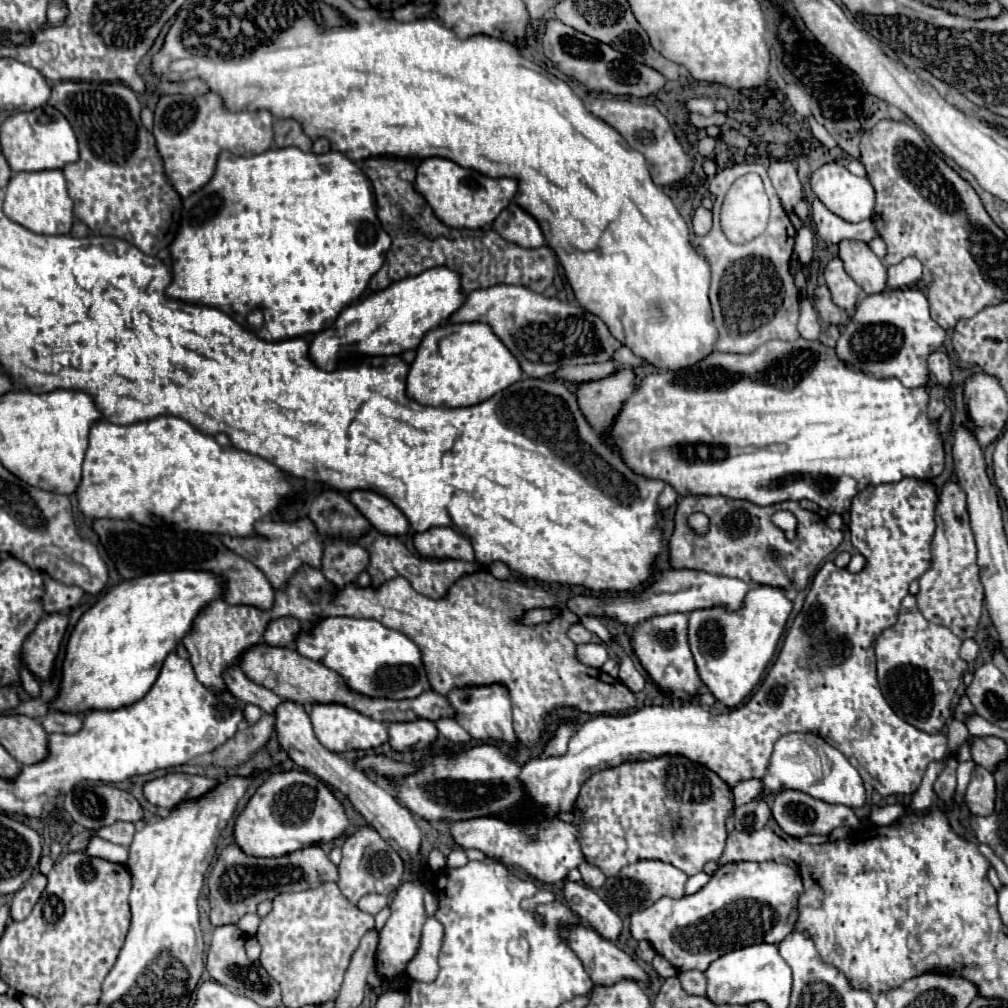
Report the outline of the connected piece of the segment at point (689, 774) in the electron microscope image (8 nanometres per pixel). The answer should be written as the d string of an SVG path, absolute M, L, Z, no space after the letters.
M661 755L649 761L631 761L591 775L577 797L573 815L585 859L597 865L607 877L617 875L627 863L657 859L675 865L687 875L703 871L707 861L717 861L725 849L725 817L733 809L729 785L705 765L681 755Z

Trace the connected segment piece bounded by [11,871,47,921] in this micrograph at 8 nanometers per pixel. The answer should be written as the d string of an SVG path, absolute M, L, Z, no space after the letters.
M35 871L31 875L31 879L15 893L15 897L11 901L11 919L23 921L31 913L31 909L35 907L35 903L41 897L45 887L47 887L47 877L39 871Z

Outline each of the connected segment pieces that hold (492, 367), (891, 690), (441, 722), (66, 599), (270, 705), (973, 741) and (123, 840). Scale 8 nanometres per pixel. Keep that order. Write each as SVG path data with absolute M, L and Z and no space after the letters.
M485 323L439 325L425 333L409 367L405 389L423 405L469 407L507 389L521 379L521 367L509 349Z
M907 595L901 601L897 623L885 629L875 641L875 655L877 655L879 685L885 695L885 701L903 721L907 721L909 725L915 725L925 733L941 733L945 729L947 719L951 719L951 701L955 697L955 691L961 683L963 673L967 671L967 663L959 657L959 647L961 647L961 639L957 635L953 635L943 625L929 623L919 613L913 595Z
M451 717L437 719L435 725L437 725L439 733L443 733L443 735L445 735L451 743L455 743L455 745L463 745L463 743L469 741L469 733L467 733L455 719L451 719Z
M43 573L43 583L45 583L45 593L43 593L45 613L57 613L57 611L71 609L79 603L79 599L85 593L77 585L63 585L61 581L47 577L47 573Z
M227 669L227 673L223 673L223 681L235 697L245 703L253 703L267 713L275 713L275 707L281 703L281 699L273 691L247 679L241 669Z
M971 737L967 745L971 759L989 771L993 771L995 765L1007 757L1007 743L999 737Z
M115 821L115 825L109 825L109 827L101 827L97 831L99 837L111 841L111 843L117 843L117 845L123 845L127 847L131 841L133 841L133 835L135 835L135 823L129 823L129 821Z

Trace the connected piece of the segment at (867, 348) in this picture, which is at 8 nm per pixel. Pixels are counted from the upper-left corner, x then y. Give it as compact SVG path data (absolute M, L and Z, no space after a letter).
M885 289L857 303L853 319L837 339L835 353L851 369L859 369L877 379L895 377L905 387L917 389L929 383L927 357L943 345L945 335L945 329L931 319L929 303L921 289Z

